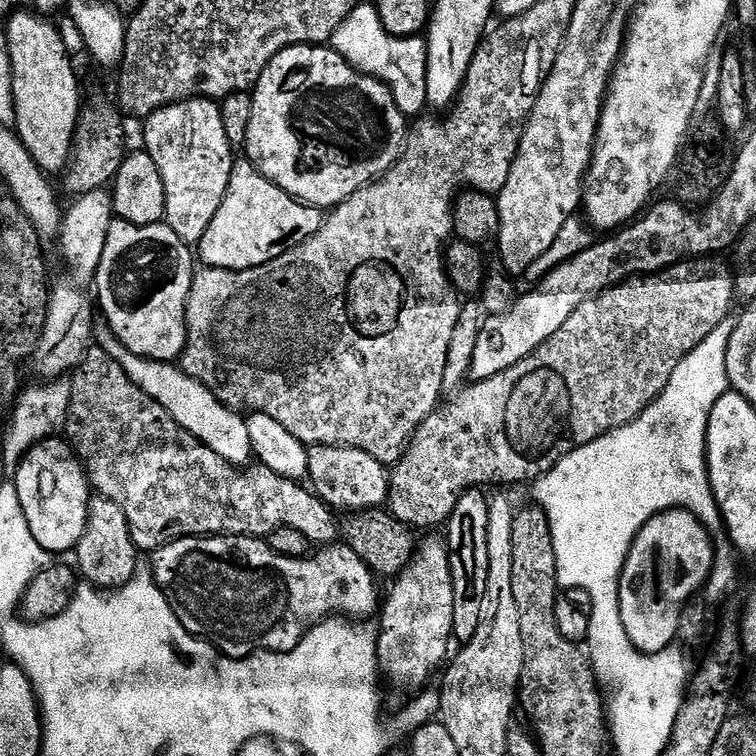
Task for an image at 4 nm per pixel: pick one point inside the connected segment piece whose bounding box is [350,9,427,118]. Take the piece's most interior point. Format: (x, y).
(400, 60)

